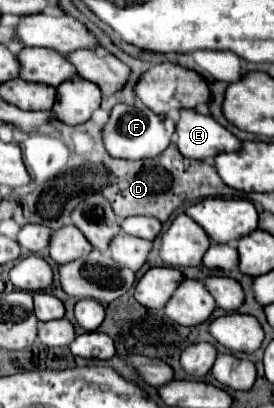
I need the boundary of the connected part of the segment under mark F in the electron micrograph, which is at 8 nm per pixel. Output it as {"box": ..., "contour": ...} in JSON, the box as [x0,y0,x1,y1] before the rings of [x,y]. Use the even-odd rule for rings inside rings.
{"box":[102,103,174,159],"contour":[[[118,103],[112,107],[110,119],[102,129],[102,141],[112,157],[122,157],[122,159],[146,159],[160,155],[168,145],[170,137],[174,133],[174,121],[168,115],[156,115],[148,107],[134,103],[132,107],[126,103]]]}

